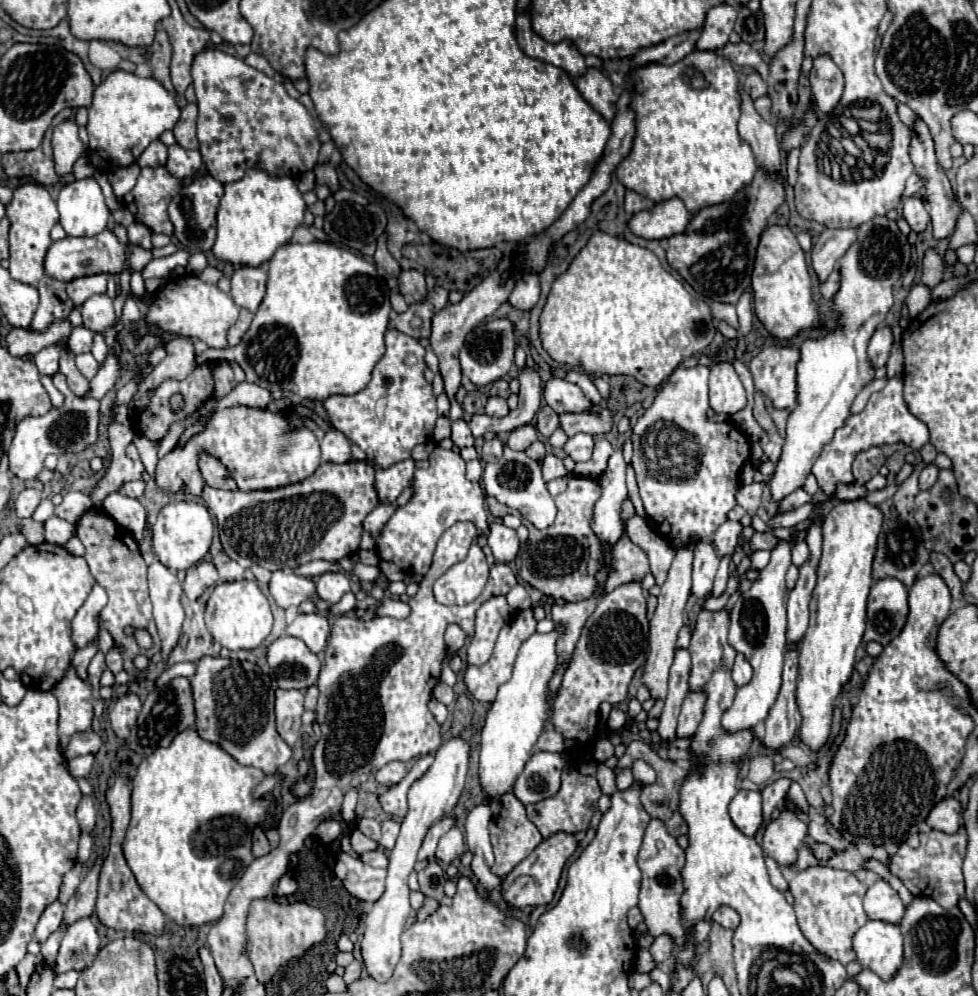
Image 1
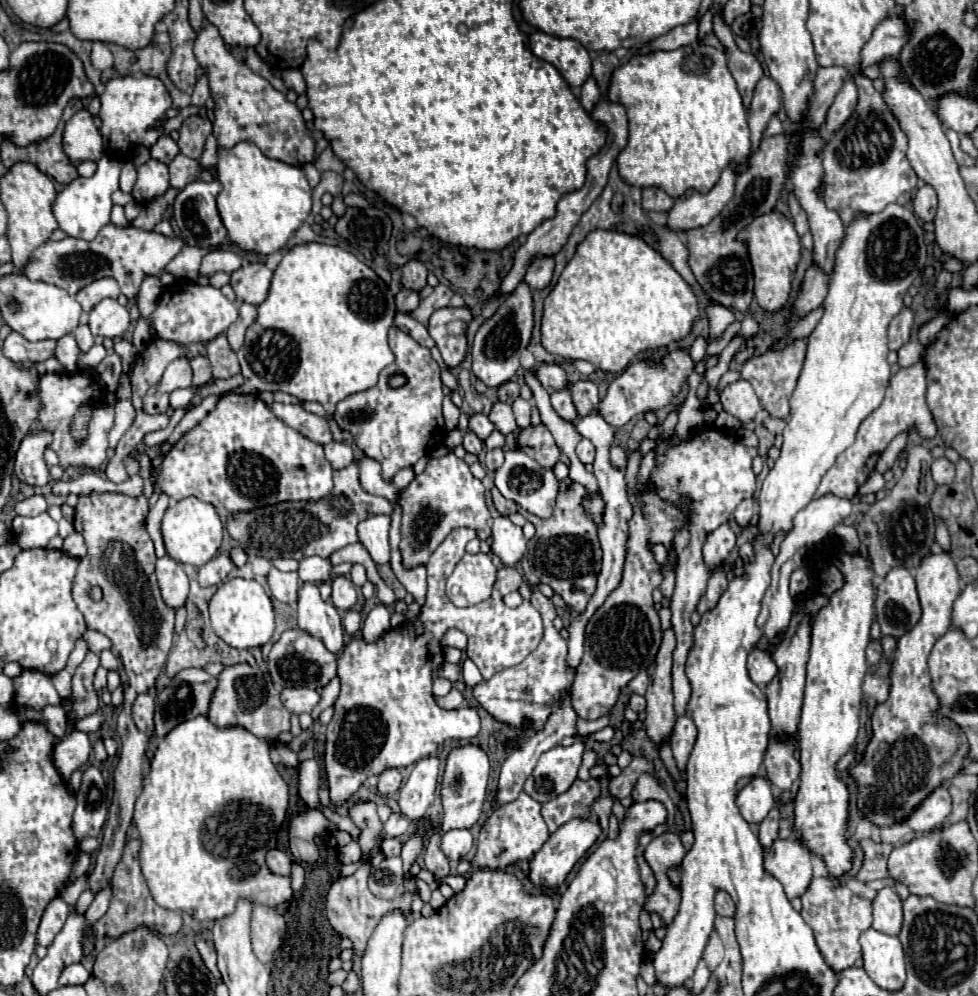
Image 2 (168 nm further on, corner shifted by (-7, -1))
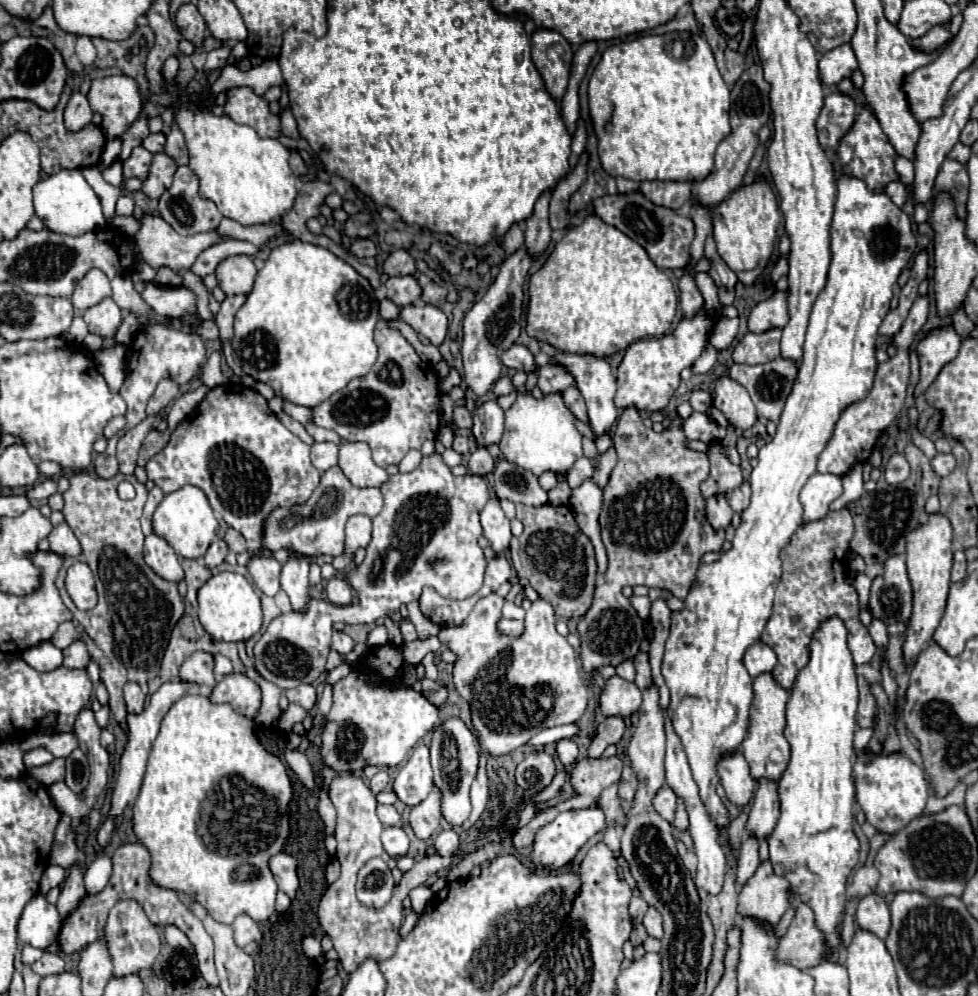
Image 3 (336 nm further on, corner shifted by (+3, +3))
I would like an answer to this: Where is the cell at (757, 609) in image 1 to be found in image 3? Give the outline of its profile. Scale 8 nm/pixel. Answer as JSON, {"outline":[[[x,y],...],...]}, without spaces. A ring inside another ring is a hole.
{"outline":[[[814,473],[800,493],[804,505],[804,523],[822,519],[828,513],[828,505],[842,495],[842,477],[832,473]]]}

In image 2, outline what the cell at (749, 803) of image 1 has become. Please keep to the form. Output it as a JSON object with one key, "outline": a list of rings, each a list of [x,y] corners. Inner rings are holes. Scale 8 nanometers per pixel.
{"outline":[[[754,777],[752,783],[748,783],[736,799],[736,805],[740,809],[740,815],[748,823],[760,823],[768,811],[774,807],[774,795],[770,791],[770,785],[762,777]]]}

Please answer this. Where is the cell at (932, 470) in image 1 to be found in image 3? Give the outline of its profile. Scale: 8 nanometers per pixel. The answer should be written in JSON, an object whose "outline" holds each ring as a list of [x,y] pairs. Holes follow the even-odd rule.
{"outline":[[[950,453],[950,455],[936,455],[930,463],[932,463],[934,471],[936,471],[940,477],[946,477],[946,475],[952,473],[954,467],[956,467],[956,459],[954,459],[952,453]]]}

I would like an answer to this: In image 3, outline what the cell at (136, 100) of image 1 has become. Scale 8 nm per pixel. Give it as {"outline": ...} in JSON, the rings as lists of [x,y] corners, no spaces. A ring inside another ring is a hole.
{"outline":[[[126,75],[94,79],[88,91],[88,101],[92,105],[92,111],[104,117],[102,129],[108,139],[120,137],[142,111],[138,85]]]}

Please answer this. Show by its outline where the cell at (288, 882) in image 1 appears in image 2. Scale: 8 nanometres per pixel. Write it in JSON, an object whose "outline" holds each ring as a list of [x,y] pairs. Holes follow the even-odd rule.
{"outline":[[[204,715],[194,717],[192,721],[180,723],[176,729],[172,729],[160,741],[160,745],[158,745],[158,749],[156,749],[152,761],[150,761],[150,769],[144,777],[144,787],[142,787],[140,797],[136,799],[136,811],[134,811],[134,825],[140,833],[140,865],[142,865],[142,873],[144,873],[144,879],[150,887],[150,893],[152,893],[154,901],[164,909],[184,911],[184,913],[192,915],[194,919],[198,919],[198,921],[216,921],[220,917],[232,915],[234,905],[240,897],[246,897],[252,903],[262,903],[262,905],[268,905],[268,907],[276,907],[284,901],[290,901],[290,897],[292,897],[290,877],[274,875],[266,867],[265,861],[268,847],[276,845],[276,833],[278,833],[282,821],[286,819],[286,809],[288,809],[288,785],[284,783],[280,773],[276,771],[276,767],[270,759],[270,745],[266,741],[254,737],[252,733],[248,733],[242,727],[218,729]]]}

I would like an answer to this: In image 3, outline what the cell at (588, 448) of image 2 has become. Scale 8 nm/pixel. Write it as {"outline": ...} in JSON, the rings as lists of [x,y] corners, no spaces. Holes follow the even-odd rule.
{"outline":[[[516,391],[514,405],[504,413],[506,429],[500,441],[500,451],[506,461],[514,461],[514,465],[522,465],[522,469],[530,469],[536,477],[544,471],[552,471],[556,475],[566,475],[574,461],[580,459],[582,453],[582,435],[576,429],[576,416],[565,406],[560,393],[548,393],[542,399]]]}

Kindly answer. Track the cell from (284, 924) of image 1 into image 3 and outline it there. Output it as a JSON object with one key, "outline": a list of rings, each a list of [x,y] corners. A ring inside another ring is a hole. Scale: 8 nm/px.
{"outline":[[[238,915],[232,923],[232,929],[234,929],[234,941],[242,951],[246,951],[248,955],[258,951],[262,941],[262,931],[256,921],[252,921],[248,915]]]}

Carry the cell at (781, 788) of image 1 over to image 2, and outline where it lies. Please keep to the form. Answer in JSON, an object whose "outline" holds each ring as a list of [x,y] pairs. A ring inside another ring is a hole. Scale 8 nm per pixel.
{"outline":[[[774,807],[768,817],[760,823],[760,843],[764,849],[770,849],[772,841],[778,837],[778,827],[780,827],[780,809]]]}

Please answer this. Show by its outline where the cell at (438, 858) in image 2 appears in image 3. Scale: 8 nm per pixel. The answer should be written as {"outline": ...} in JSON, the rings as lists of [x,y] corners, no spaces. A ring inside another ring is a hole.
{"outline":[[[432,787],[430,795],[410,811],[410,827],[414,829],[416,837],[426,841],[428,837],[432,837],[432,833],[436,833],[442,819],[440,801],[442,801],[442,793],[438,793],[438,789]]]}

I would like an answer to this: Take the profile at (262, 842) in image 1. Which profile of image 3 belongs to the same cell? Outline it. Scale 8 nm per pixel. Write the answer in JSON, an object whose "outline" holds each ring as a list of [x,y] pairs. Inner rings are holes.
{"outline":[[[280,853],[280,855],[274,855],[270,859],[270,871],[274,873],[274,879],[278,883],[278,889],[284,891],[290,899],[296,897],[298,893],[298,875],[296,875],[296,859],[286,855],[286,853]]]}

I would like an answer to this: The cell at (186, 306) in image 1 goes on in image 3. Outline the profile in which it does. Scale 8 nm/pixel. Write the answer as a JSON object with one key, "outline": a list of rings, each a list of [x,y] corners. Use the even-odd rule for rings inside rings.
{"outline":[[[146,283],[142,289],[142,299],[164,317],[184,317],[196,311],[196,297],[186,287],[160,287],[156,283]]]}

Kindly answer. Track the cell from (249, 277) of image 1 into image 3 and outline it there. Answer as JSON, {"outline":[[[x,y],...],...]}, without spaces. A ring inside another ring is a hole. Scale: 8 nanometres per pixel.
{"outline":[[[234,255],[216,267],[216,277],[226,295],[248,295],[256,279],[256,267],[248,255]]]}

